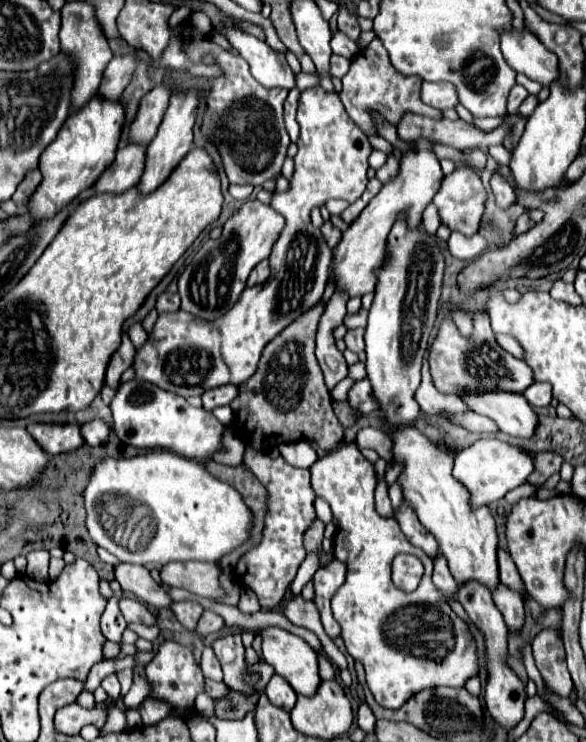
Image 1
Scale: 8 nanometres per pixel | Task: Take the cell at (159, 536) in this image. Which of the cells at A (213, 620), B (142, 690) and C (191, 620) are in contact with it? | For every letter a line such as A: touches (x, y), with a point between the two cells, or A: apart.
A: apart
B: apart
C: apart

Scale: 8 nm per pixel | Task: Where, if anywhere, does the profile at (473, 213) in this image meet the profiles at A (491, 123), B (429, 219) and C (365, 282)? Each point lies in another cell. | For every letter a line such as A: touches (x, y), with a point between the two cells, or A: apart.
A: apart
B: touches (439, 210)
C: touches (438, 188)

